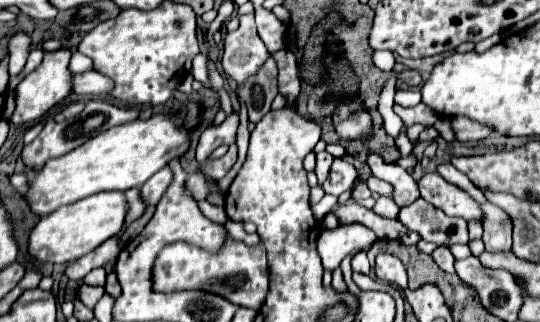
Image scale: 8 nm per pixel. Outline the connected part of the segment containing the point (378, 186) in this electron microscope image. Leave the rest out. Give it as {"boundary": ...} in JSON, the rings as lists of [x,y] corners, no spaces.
{"boundary":[[[371,176],[371,178],[367,180],[367,186],[369,186],[369,190],[371,190],[371,192],[375,192],[375,194],[385,194],[385,196],[389,196],[389,198],[391,198],[391,186],[389,186],[387,182],[379,180],[379,178]]]}

